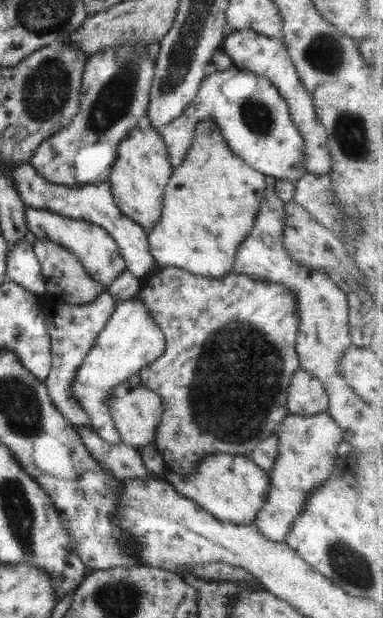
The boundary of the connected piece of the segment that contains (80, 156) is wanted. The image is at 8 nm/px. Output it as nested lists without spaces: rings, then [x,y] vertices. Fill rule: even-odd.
[[[124,41],[116,49],[106,49],[94,53],[87,58],[80,88],[80,110],[70,120],[68,126],[54,132],[52,137],[40,142],[28,163],[48,181],[54,185],[72,187],[74,183],[104,183],[109,181],[113,163],[116,161],[116,150],[120,140],[128,136],[128,132],[136,127],[138,119],[147,113],[149,107],[149,93],[154,77],[154,58],[150,54],[148,43],[142,41]]]

